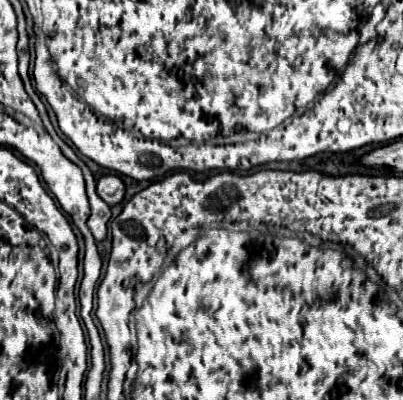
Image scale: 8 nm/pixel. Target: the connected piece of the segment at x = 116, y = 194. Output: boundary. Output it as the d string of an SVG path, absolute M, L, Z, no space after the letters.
M114 174L100 176L98 182L96 182L96 190L98 190L98 196L100 196L106 204L110 204L110 206L122 202L122 198L124 198L124 184L122 184L122 180L120 180L118 176L114 176Z

